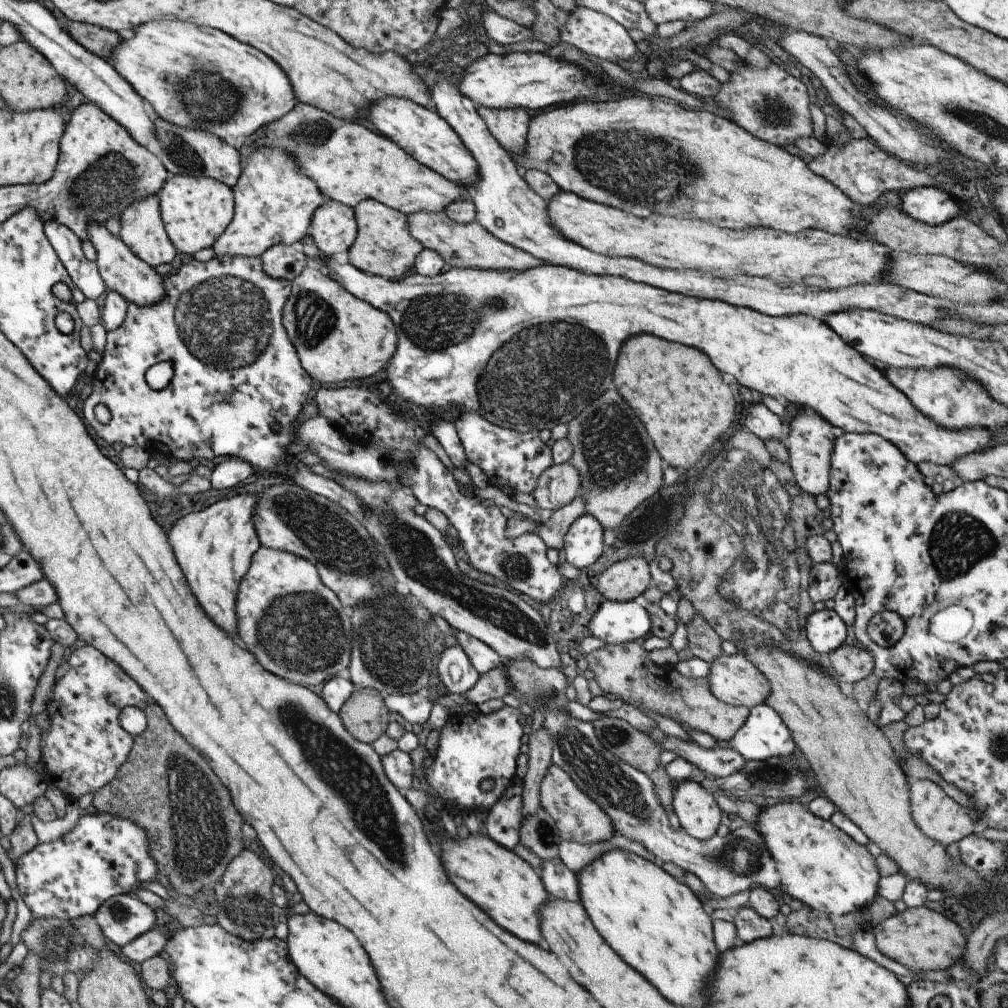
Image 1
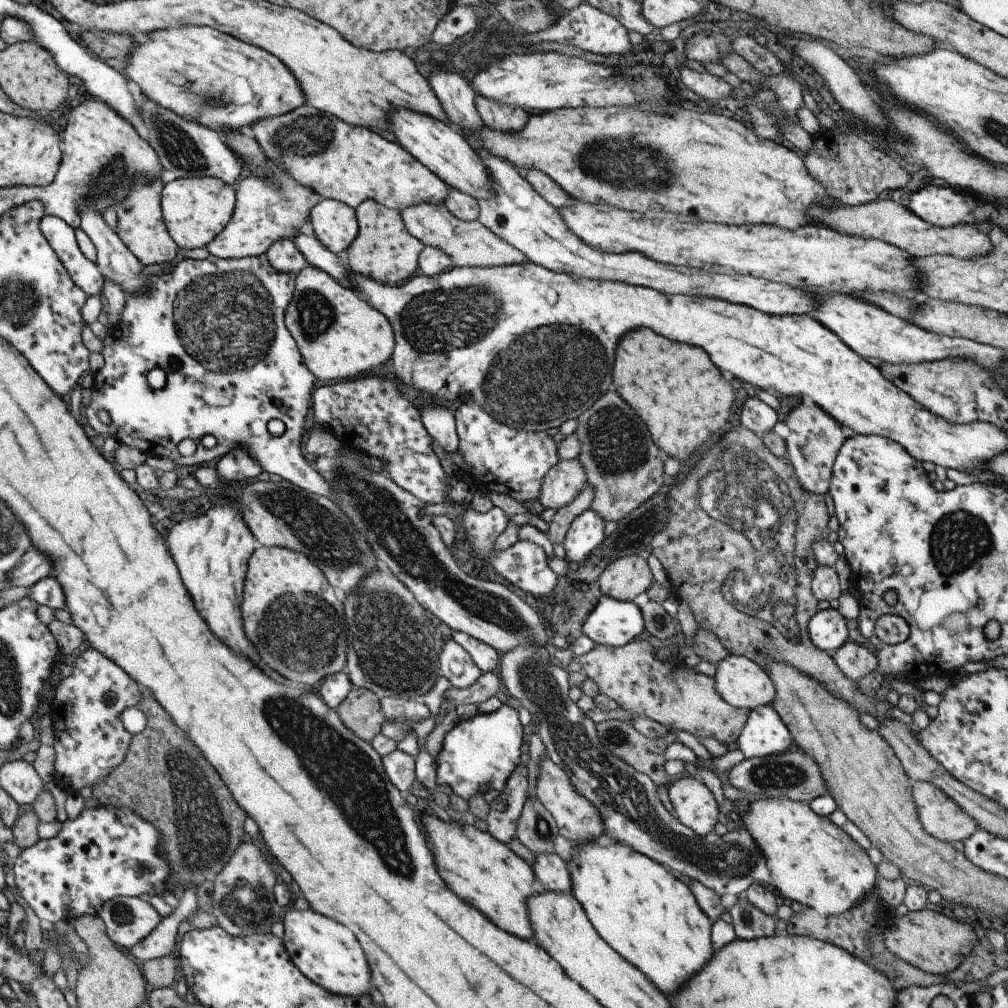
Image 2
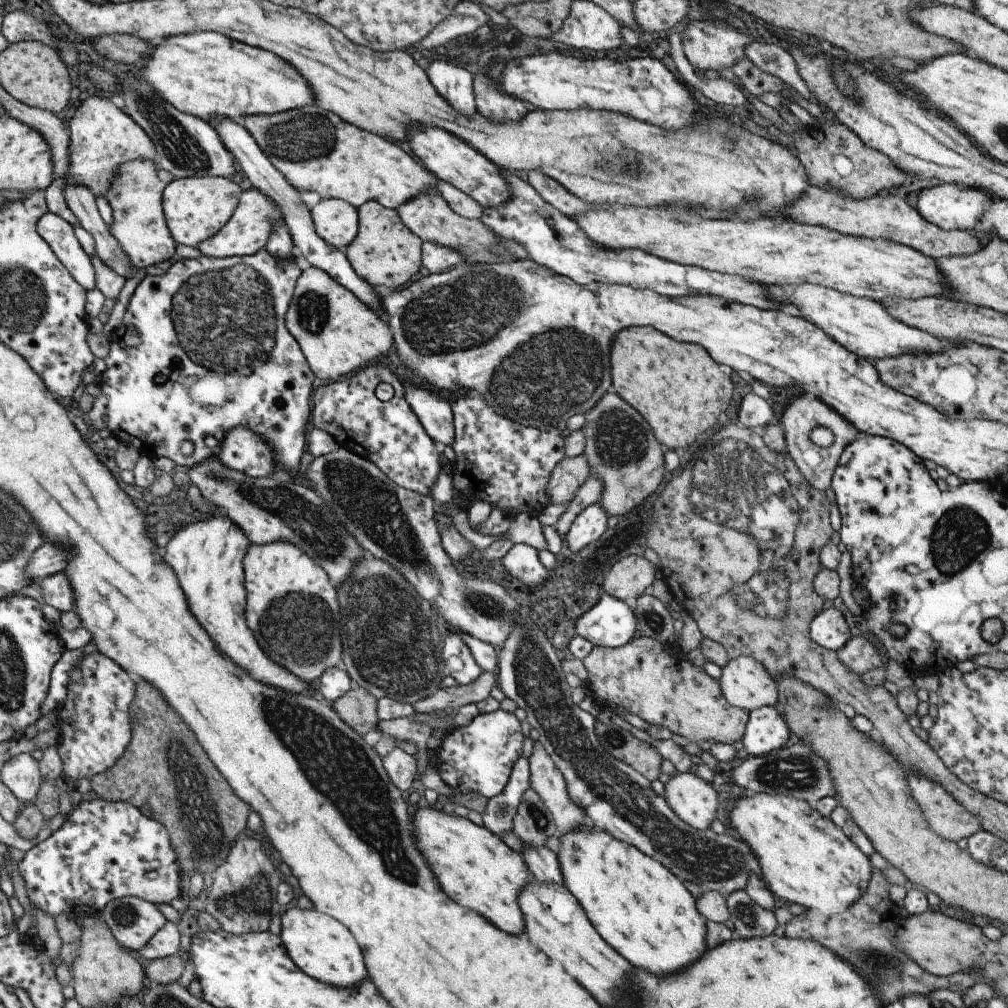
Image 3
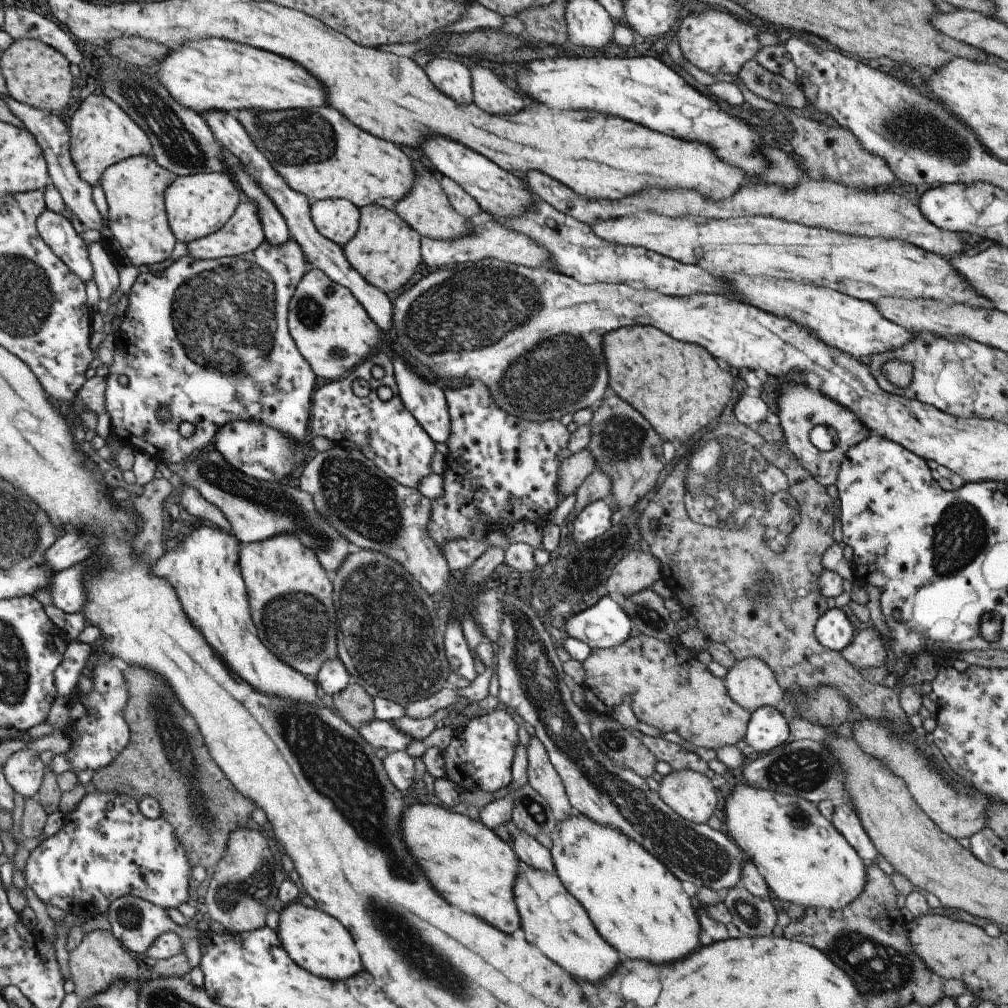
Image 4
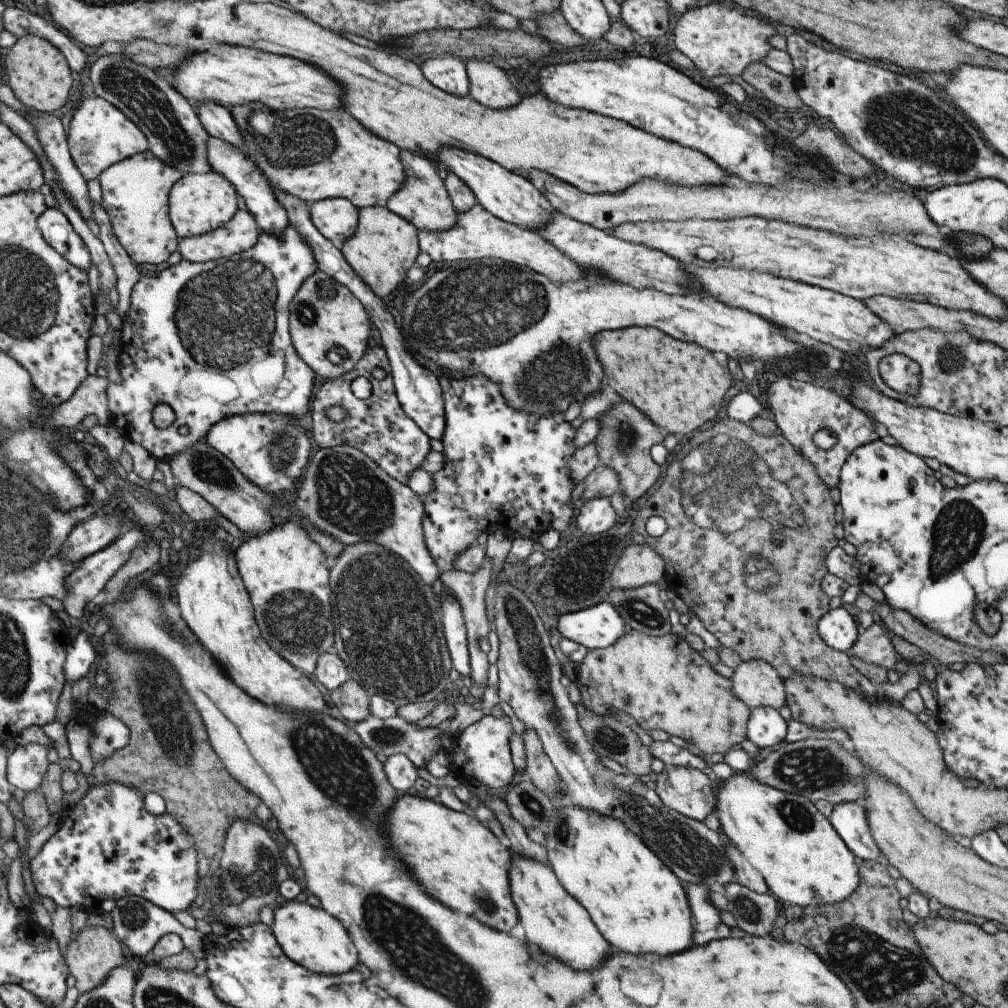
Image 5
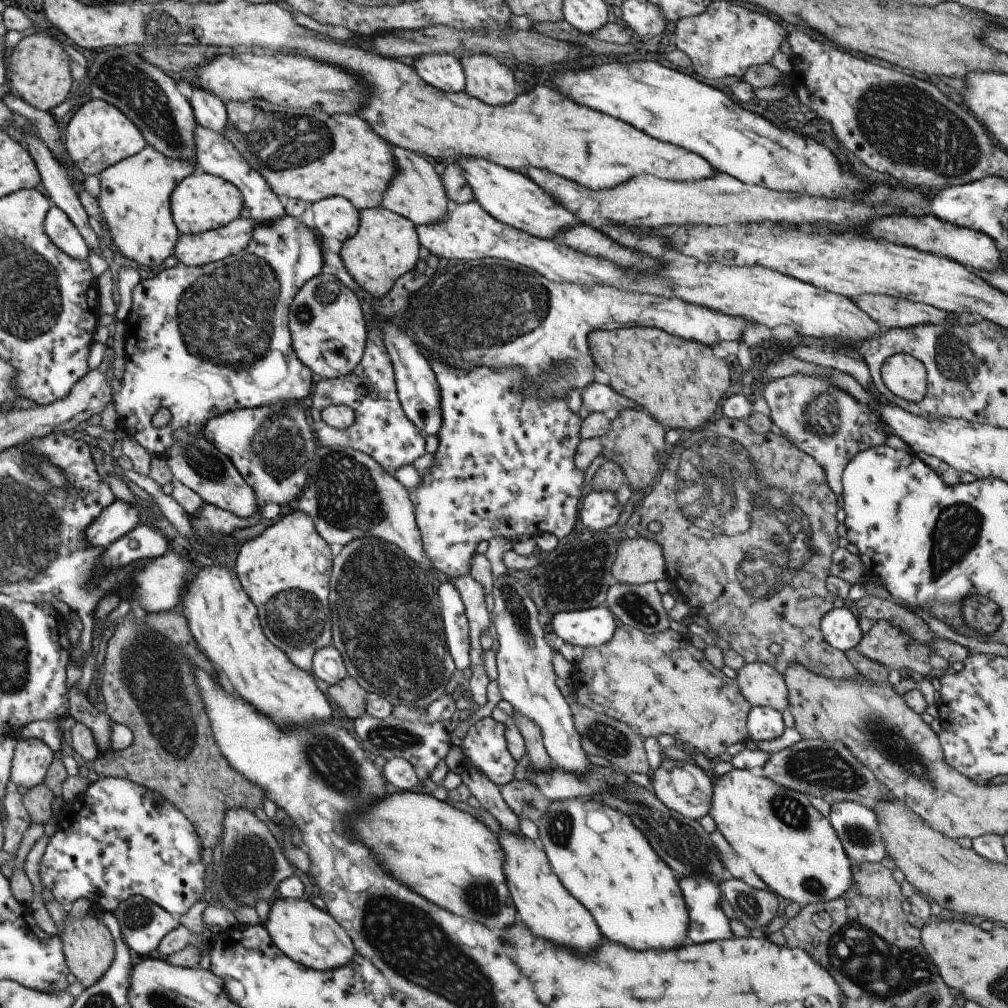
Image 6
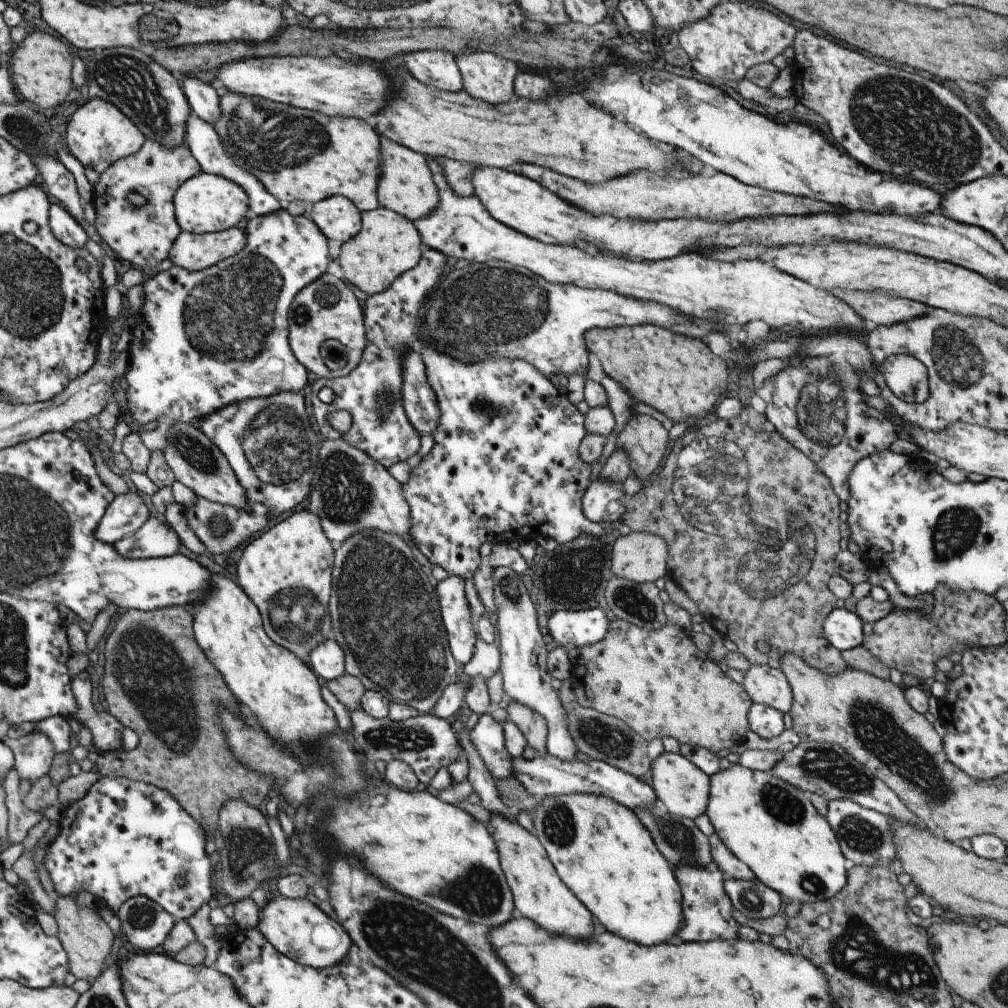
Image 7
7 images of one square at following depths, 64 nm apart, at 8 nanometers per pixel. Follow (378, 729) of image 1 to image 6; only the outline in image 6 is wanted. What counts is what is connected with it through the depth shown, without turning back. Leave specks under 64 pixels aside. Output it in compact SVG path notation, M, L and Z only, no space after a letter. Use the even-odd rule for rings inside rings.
M350 675L342 677L342 680L336 681L330 685L327 693L336 701L336 706L350 718L356 720L365 712L365 698L367 690L364 690L357 680Z

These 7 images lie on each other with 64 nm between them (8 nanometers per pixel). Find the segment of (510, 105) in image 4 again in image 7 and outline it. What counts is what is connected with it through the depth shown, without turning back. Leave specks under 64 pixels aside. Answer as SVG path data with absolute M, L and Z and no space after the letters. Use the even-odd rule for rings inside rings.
M468 52L468 54L454 55L460 69L464 90L475 99L483 100L491 105L509 103L518 98L515 93L515 76L519 73L517 63L493 52Z

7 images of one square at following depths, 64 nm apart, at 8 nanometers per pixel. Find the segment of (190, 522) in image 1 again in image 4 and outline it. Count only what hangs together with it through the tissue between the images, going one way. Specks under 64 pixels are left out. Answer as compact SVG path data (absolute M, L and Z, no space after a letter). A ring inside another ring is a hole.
M196 524L195 528L190 530L185 537L184 542L179 542L178 548L168 552L164 558L160 558L154 564L154 570L150 570L154 576L166 578L168 582L172 582L172 586L176 586L176 594L182 602L182 610L186 614L186 618L194 624L194 628L200 630L200 634L206 638L206 642L222 656L222 660L242 678L246 680L254 690L258 690L260 694L268 694L268 696L278 696L284 700L292 700L292 702L306 702L306 704L321 704L316 695L316 684L310 679L294 670L289 664L282 662L277 656L274 656L264 646L261 638L258 638L257 628L254 626L251 617L251 606L249 603L248 591L241 575L238 562L238 553L241 542L227 533L223 529L212 529L201 524Z

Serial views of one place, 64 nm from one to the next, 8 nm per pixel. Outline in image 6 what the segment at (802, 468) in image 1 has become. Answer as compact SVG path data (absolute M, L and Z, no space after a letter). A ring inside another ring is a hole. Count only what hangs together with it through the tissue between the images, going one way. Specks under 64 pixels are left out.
M796 373L795 375L775 378L765 383L761 395L765 398L768 408L770 408L769 417L772 419L773 424L777 426L777 431L782 432L802 452L815 458L815 461L824 469L827 483L837 497L843 496L843 472L849 462L859 452L885 445L888 437L892 435L886 433L885 424L877 411L857 401L844 389L832 388L826 382L826 379L819 376ZM820 394L830 394L832 400L836 400L840 404L840 422L842 424L840 424L840 430L832 438L820 438L812 434L807 429L808 426L803 415L807 406Z

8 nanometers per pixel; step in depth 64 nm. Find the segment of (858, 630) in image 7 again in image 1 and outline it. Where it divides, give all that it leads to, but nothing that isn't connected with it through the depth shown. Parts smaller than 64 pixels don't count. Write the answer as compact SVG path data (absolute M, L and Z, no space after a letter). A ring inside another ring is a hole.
M834 609L814 611L805 624L805 634L814 652L829 654L846 640L847 624Z

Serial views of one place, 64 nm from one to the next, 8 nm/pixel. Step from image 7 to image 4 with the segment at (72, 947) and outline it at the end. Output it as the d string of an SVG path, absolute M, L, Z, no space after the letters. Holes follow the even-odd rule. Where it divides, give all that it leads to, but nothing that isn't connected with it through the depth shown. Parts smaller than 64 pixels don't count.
M96 929L84 933L83 938L69 952L68 964L71 972L71 979L75 984L75 993L80 1000L93 997L94 994L102 992L109 987L115 980L126 979L131 985L138 986L138 964L128 953L128 949L122 946L122 943L106 929Z

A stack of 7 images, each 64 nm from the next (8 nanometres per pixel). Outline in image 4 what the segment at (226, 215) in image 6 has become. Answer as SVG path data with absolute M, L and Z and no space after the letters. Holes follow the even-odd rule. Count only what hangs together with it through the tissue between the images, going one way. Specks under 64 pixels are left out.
M212 171L176 177L165 190L165 209L174 236L186 244L220 230L235 213L242 199L242 192L230 173Z

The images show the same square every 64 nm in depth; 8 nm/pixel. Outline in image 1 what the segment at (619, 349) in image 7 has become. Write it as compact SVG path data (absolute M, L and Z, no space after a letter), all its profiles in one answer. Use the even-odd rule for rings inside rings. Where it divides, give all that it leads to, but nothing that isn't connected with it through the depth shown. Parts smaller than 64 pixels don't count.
M638 334L622 344L618 364L614 370L614 384L620 396L632 406L632 410L646 426L648 436L652 438L661 457L676 468L687 469L694 466L710 450L710 446L726 432L732 420L735 420L734 394L730 386L724 384L722 374L710 364L708 356L688 346L664 342L662 338L656 338L652 334Z

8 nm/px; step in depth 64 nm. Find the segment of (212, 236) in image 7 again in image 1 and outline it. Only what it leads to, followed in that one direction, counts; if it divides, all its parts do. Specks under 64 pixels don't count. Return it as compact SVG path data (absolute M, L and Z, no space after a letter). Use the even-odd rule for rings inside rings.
M263 145L247 160L238 182L232 187L235 196L235 209L230 224L211 246L216 256L260 257L271 246L292 245L308 234L314 211L323 205L325 196L317 188L313 179L301 175L292 157L284 149L274 149Z

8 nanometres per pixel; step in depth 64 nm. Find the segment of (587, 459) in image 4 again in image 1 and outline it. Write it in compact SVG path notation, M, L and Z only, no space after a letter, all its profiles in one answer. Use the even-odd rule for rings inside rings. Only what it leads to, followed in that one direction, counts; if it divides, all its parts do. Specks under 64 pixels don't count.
M570 462L561 465L552 465L547 468L538 479L536 490L531 494L540 508L548 510L558 510L572 502L581 494L581 474L580 471Z

